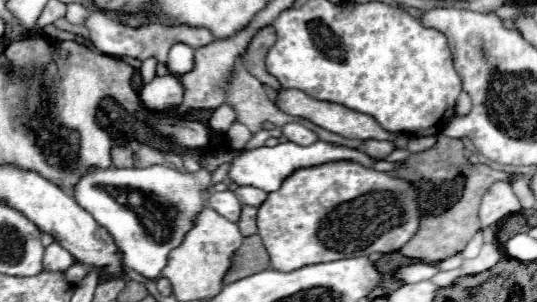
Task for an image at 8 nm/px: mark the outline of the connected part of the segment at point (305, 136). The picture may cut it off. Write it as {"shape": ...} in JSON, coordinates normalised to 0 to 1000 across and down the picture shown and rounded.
{"shape":[[[533,407],[533,414],[525,421],[525,440],[529,440],[529,454],[533,454],[536,467],[555,474],[555,480],[581,480],[585,467],[592,467],[588,440],[577,434],[577,427],[570,427],[570,421],[559,414],[559,407]]]}

